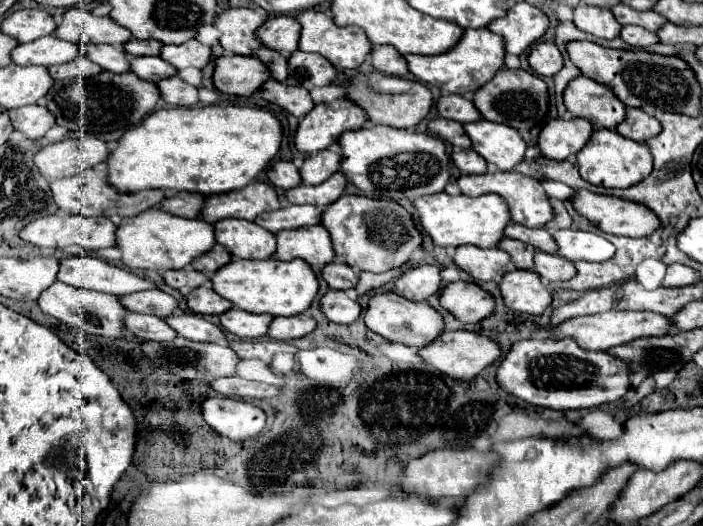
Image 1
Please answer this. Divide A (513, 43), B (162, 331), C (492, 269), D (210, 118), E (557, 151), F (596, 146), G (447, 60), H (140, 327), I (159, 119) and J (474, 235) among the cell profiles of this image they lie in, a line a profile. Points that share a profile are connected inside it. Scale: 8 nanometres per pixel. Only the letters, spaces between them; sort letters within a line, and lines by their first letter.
A
B H
C
D I
E
F
G
J

